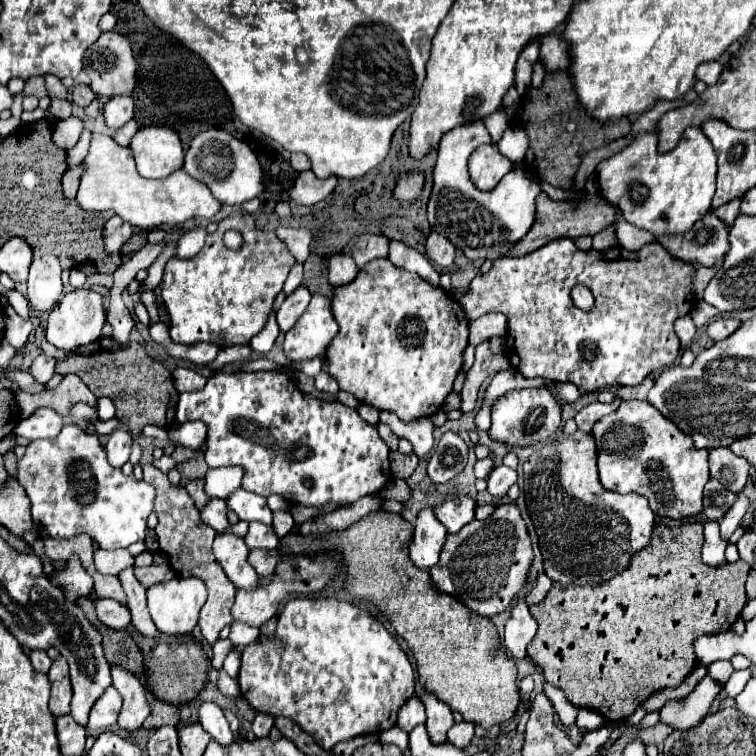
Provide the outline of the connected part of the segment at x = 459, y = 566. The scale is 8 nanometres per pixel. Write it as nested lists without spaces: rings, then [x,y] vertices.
[[[499,504],[495,512],[485,520],[473,520],[457,534],[447,534],[445,546],[441,550],[439,562],[429,570],[433,584],[441,590],[451,594],[457,602],[463,602],[469,610],[483,618],[493,618],[509,608],[515,596],[527,586],[527,574],[533,562],[533,550],[529,542],[529,534],[517,504]]]

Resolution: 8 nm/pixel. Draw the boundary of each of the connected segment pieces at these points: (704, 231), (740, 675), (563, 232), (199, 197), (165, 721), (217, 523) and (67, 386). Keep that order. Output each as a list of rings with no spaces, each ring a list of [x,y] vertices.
[[[709,212],[683,236],[677,234],[677,238],[659,238],[659,242],[675,258],[711,268],[729,252],[729,226]]]
[[[749,668],[735,671],[724,685],[728,697],[735,698],[741,693],[748,680],[751,678],[751,674],[752,672]]]
[[[539,194],[537,196],[537,214],[541,214],[541,222],[535,220],[535,224],[531,226],[531,230],[527,232],[525,238],[521,238],[511,250],[509,250],[509,258],[519,258],[519,256],[527,256],[531,252],[535,252],[537,248],[545,246],[551,240],[557,238],[577,238],[577,236],[595,236],[597,232],[601,232],[607,224],[615,222],[615,208],[607,202],[601,200],[601,196],[597,194],[587,194],[583,202],[555,202],[551,200],[547,194]]]
[[[93,134],[89,154],[81,162],[81,166],[83,166],[83,174],[79,178],[79,192],[77,192],[79,206],[83,210],[113,210],[125,222],[129,222],[131,226],[143,228],[143,230],[151,230],[151,228],[159,228],[159,226],[179,226],[191,218],[211,218],[221,206],[211,196],[209,188],[203,182],[189,178],[189,174],[185,174],[183,170],[179,170],[177,174],[171,174],[169,178],[163,178],[163,180],[147,180],[147,178],[139,176],[135,170],[131,148],[119,146],[111,136]]]
[[[149,696],[149,702],[151,702],[151,714],[143,722],[145,730],[157,730],[161,726],[177,726],[179,724],[181,716],[179,716],[179,708],[177,706],[159,702],[153,696]]]
[[[211,498],[209,504],[201,510],[201,518],[207,526],[215,528],[217,534],[223,534],[229,528],[229,520],[227,520],[227,504],[225,500],[219,498]]]
[[[67,374],[67,376],[63,378],[63,382],[61,382],[51,394],[59,400],[57,410],[59,410],[59,414],[63,414],[63,416],[67,416],[69,406],[75,404],[75,402],[85,402],[85,404],[89,404],[89,406],[93,406],[93,408],[95,408],[95,402],[97,402],[97,398],[95,398],[95,396],[91,394],[91,390],[81,382],[81,378],[77,378],[77,374]]]

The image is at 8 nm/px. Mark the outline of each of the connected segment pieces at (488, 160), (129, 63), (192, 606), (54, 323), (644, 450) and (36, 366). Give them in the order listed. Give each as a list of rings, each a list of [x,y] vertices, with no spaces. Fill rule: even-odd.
[[[479,146],[471,154],[469,176],[479,190],[493,190],[497,182],[511,170],[511,162],[499,154],[495,146]]]
[[[103,32],[99,40],[85,52],[83,70],[91,80],[91,90],[99,98],[115,98],[115,96],[129,96],[137,86],[137,60],[131,52],[129,42],[119,32]]]
[[[173,578],[147,590],[147,608],[153,624],[161,634],[189,634],[199,622],[199,610],[205,604],[207,588],[201,578]]]
[[[73,290],[65,294],[65,298],[51,310],[47,330],[45,330],[47,342],[65,352],[93,344],[101,336],[101,326],[105,324],[105,318],[107,312],[101,306],[101,294],[93,290]]]
[[[623,400],[621,406],[603,416],[595,422],[591,430],[595,444],[597,444],[597,470],[599,482],[605,490],[617,494],[637,492],[649,500],[651,510],[655,516],[683,520],[703,512],[703,488],[709,482],[709,468],[707,468],[707,450],[695,450],[693,440],[677,430],[657,408],[649,406],[645,400]]]
[[[41,354],[41,356],[37,356],[37,358],[33,360],[29,372],[31,372],[31,376],[33,376],[37,382],[47,384],[47,382],[53,378],[53,374],[55,374],[55,364],[57,364],[55,358],[51,358],[51,356],[47,356],[47,354]]]

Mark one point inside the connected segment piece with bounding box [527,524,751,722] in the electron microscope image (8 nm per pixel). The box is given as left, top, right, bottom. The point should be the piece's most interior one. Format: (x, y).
(609, 647)

